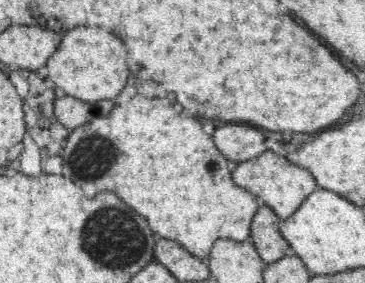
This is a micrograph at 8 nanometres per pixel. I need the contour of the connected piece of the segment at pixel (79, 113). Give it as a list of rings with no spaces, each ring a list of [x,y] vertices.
[[[63,94],[53,101],[53,112],[57,121],[70,131],[76,127],[90,124],[95,118],[107,117],[114,107],[112,100],[104,100],[98,103],[84,102]]]

